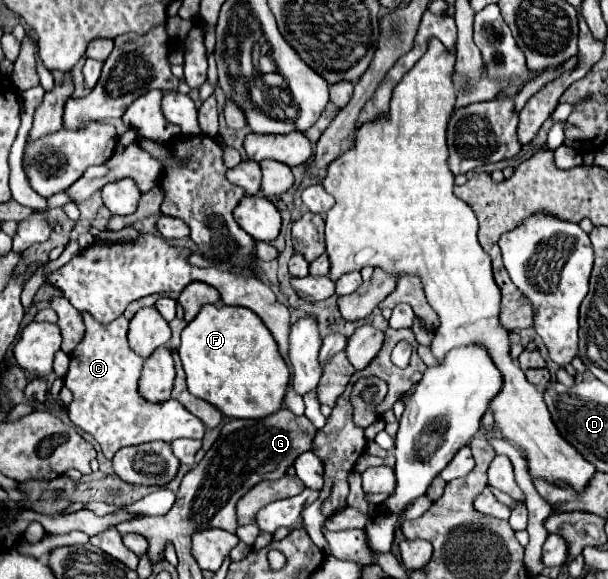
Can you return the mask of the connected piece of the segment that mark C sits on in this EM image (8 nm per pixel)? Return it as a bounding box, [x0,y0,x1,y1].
[64,312,206,458]

